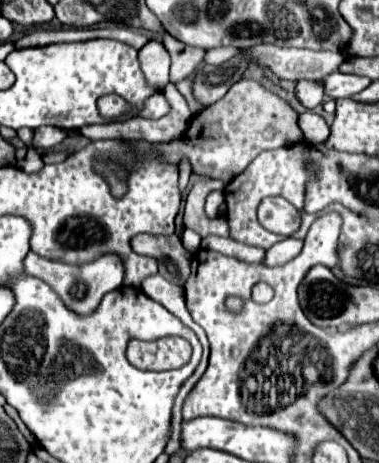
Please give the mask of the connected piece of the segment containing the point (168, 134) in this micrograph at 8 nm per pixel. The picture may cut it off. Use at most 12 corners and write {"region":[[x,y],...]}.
{"region":[[173,83],[163,89],[171,111],[161,119],[87,125],[91,139],[171,143],[189,127],[191,111]]}

